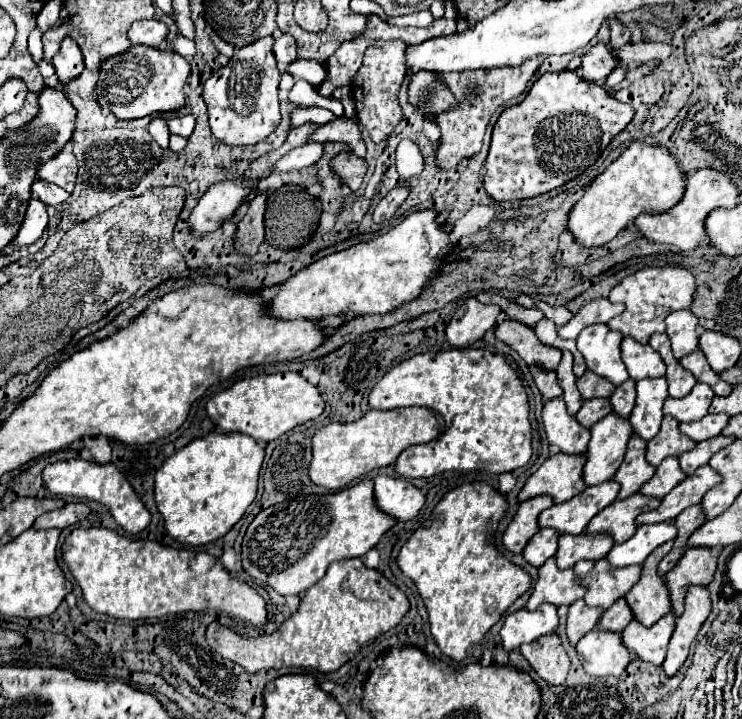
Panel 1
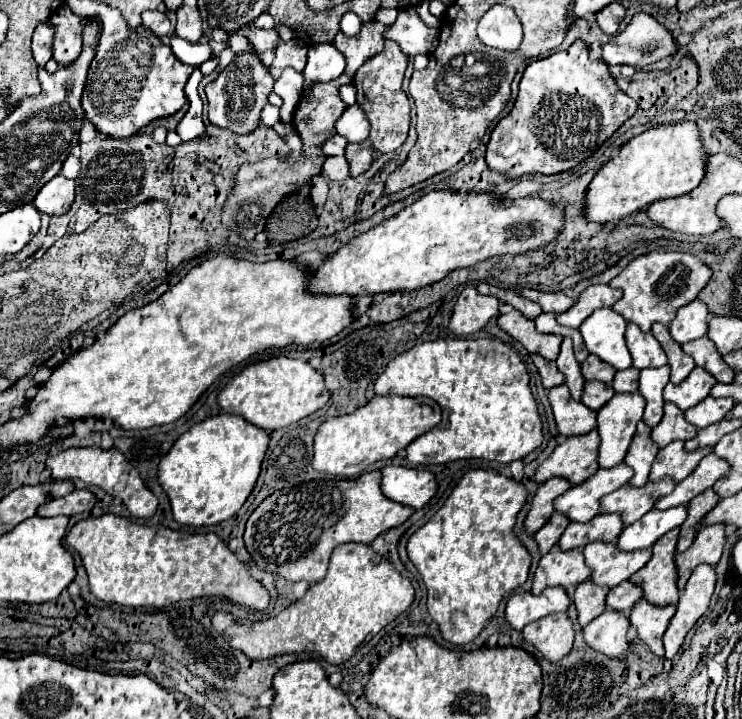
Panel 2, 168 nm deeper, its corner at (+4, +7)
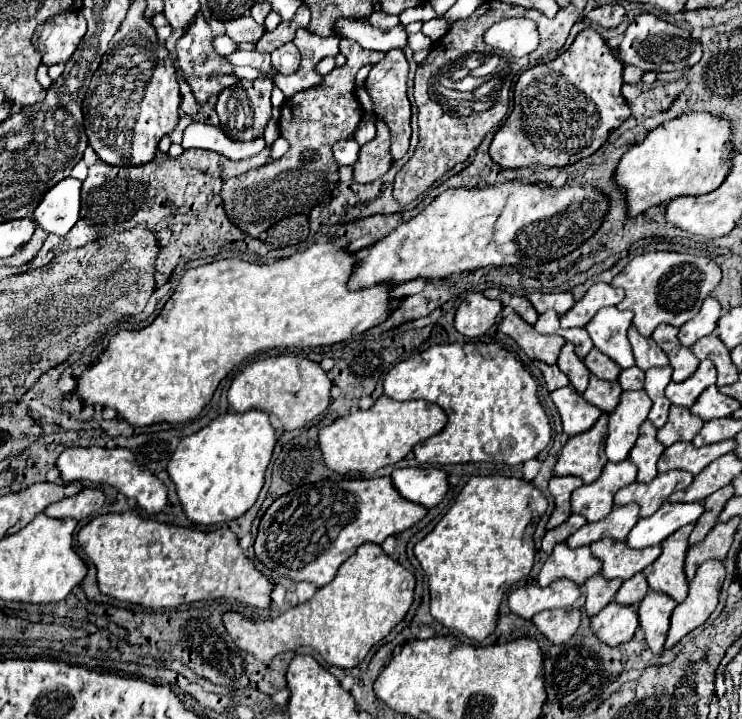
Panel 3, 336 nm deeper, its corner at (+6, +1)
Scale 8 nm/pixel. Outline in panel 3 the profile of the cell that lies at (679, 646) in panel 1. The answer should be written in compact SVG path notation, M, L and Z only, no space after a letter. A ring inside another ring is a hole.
M708 560L698 568L696 578L690 582L688 598L680 602L672 612L672 624L664 644L666 648L672 648L678 640L708 620L708 616L718 606L724 578L726 566L722 560Z

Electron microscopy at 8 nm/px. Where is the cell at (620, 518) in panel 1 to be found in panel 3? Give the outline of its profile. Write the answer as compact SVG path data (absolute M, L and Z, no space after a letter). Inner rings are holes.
M670 470L670 472L658 474L648 484L634 482L634 484L624 486L622 490L616 492L614 504L624 506L630 502L638 502L640 504L640 516L646 518L646 516L654 514L668 500L668 496L676 490L676 484L678 484L678 490L684 490L684 488L688 488L688 484L692 480L694 480L694 476L686 470Z

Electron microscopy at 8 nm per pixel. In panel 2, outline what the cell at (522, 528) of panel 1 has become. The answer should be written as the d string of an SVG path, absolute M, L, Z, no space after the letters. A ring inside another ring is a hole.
M554 478L554 480L548 480L548 482L538 486L538 490L536 490L536 494L532 498L530 512L526 514L526 520L524 520L524 528L526 528L528 534L538 532L548 522L548 518L554 512L552 500L556 496L564 494L568 488L570 488L570 484L564 478Z

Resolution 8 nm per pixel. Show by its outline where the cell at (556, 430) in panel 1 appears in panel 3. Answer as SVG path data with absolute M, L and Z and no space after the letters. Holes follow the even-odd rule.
M572 386L554 390L552 400L560 412L562 426L568 436L576 436L590 430L590 426L594 426L594 422L602 414L600 408L588 404L580 394L576 394Z

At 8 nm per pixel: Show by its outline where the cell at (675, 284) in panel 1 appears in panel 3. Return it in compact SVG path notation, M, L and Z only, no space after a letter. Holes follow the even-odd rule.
M644 252L632 258L624 270L612 280L612 286L624 288L626 296L616 306L618 310L634 312L634 326L642 336L650 336L658 324L682 326L692 320L702 302L720 284L720 266L698 254L678 252Z

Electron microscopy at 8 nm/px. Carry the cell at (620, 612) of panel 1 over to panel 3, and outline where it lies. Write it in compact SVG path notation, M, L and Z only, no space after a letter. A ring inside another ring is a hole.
M640 572L622 584L622 588L616 592L614 600L624 602L624 606L630 606L630 604L638 604L646 594L648 594L648 582L646 582L644 574Z

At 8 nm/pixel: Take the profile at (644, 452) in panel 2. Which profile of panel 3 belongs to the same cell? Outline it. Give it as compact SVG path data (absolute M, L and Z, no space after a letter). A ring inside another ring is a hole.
M646 420L640 426L640 436L634 448L630 450L630 460L638 466L638 482L650 482L652 478L656 478L656 462L660 460L664 450L666 448L656 440L656 428L650 420Z

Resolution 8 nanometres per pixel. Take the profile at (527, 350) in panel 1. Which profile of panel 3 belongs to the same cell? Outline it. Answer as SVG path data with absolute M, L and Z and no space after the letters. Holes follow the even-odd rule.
M516 312L508 314L502 324L500 324L500 330L504 334L508 334L510 338L516 340L516 344L526 352L528 358L532 360L542 360L546 364L554 364L558 360L558 354L564 346L564 338L558 336L558 334L538 334L534 330L534 326L526 324Z

